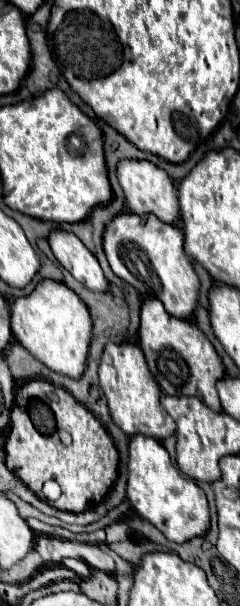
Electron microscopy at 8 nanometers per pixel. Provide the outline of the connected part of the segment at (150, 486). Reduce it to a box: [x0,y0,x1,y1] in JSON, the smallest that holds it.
[127,434,209,542]

